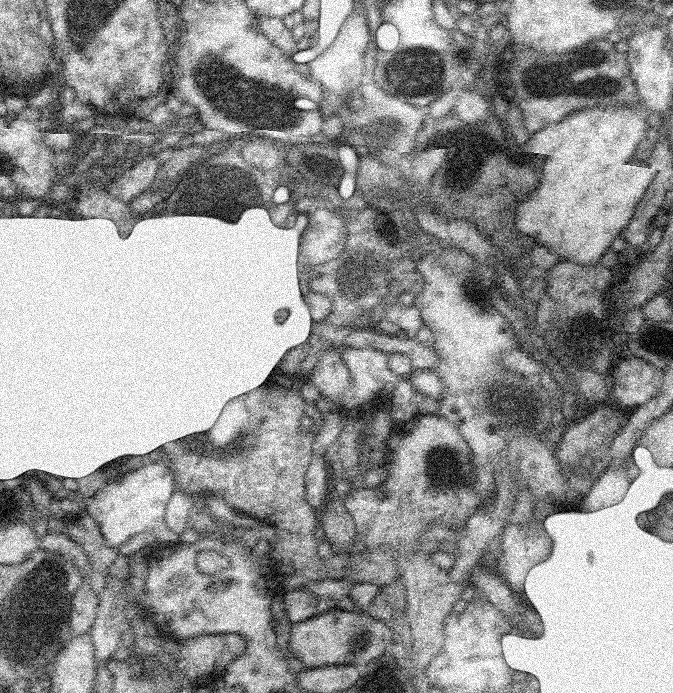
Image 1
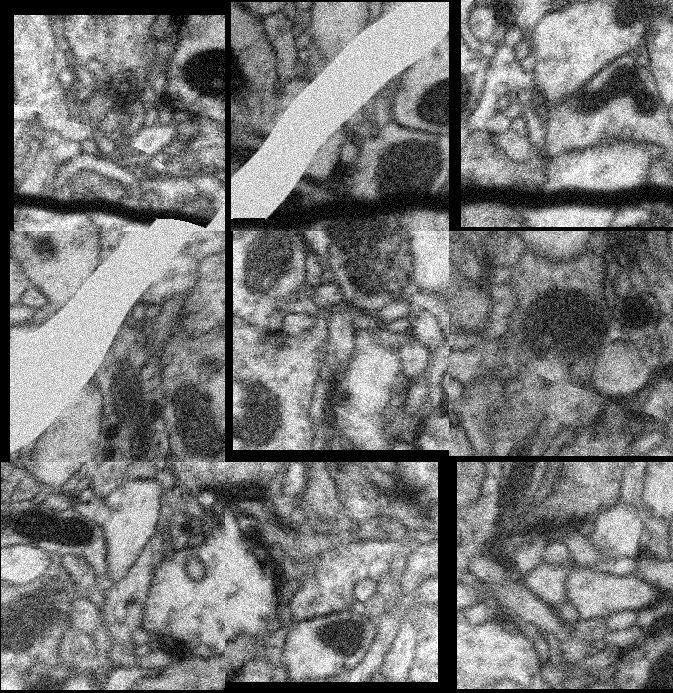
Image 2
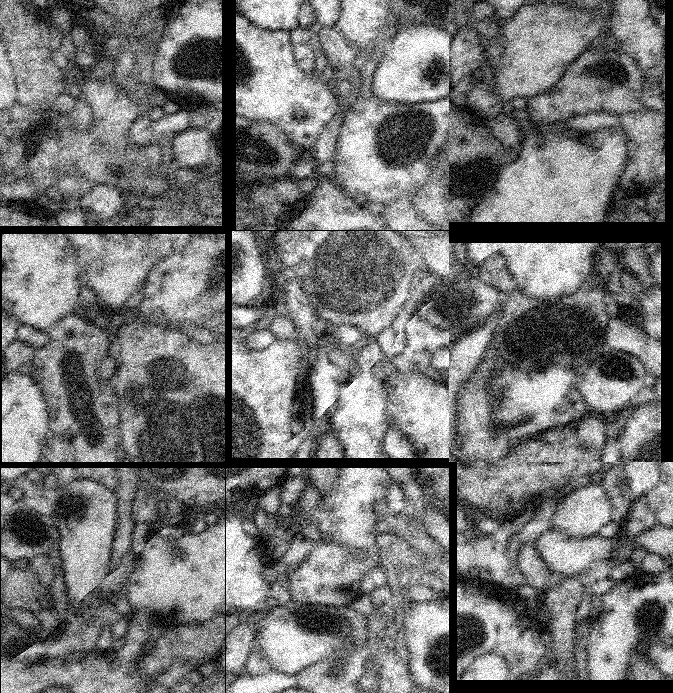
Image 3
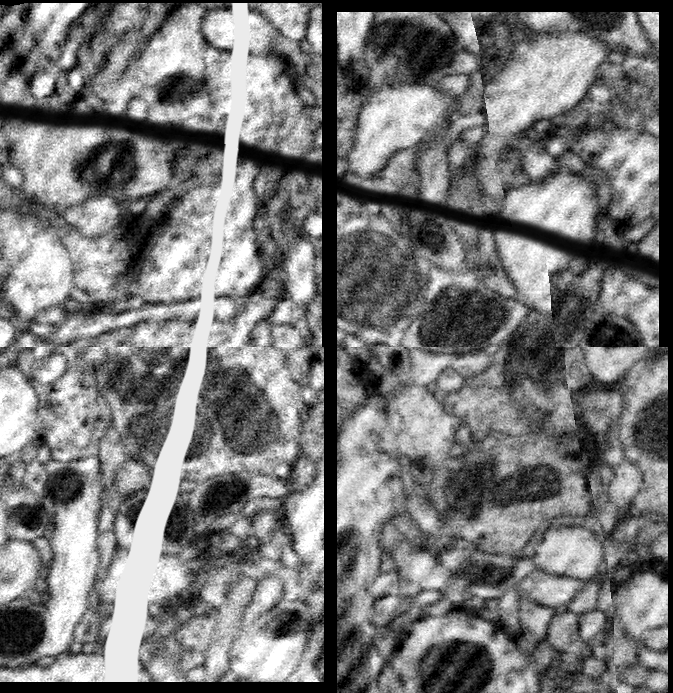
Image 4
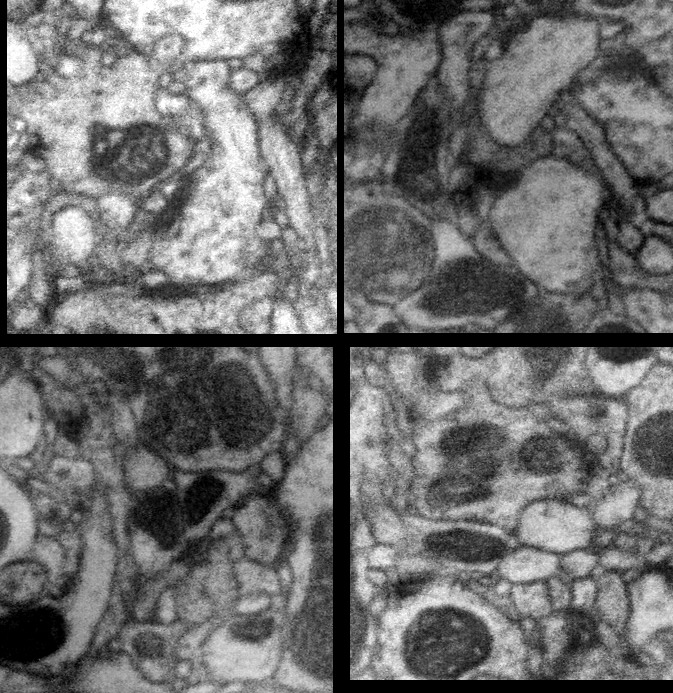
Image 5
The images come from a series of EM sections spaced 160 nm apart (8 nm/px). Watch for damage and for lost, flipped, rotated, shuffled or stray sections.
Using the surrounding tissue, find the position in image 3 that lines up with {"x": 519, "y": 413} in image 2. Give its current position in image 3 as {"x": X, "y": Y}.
{"x": 491, "y": 407}

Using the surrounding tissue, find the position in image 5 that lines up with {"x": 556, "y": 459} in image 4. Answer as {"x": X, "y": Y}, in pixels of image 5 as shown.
{"x": 553, "y": 436}

